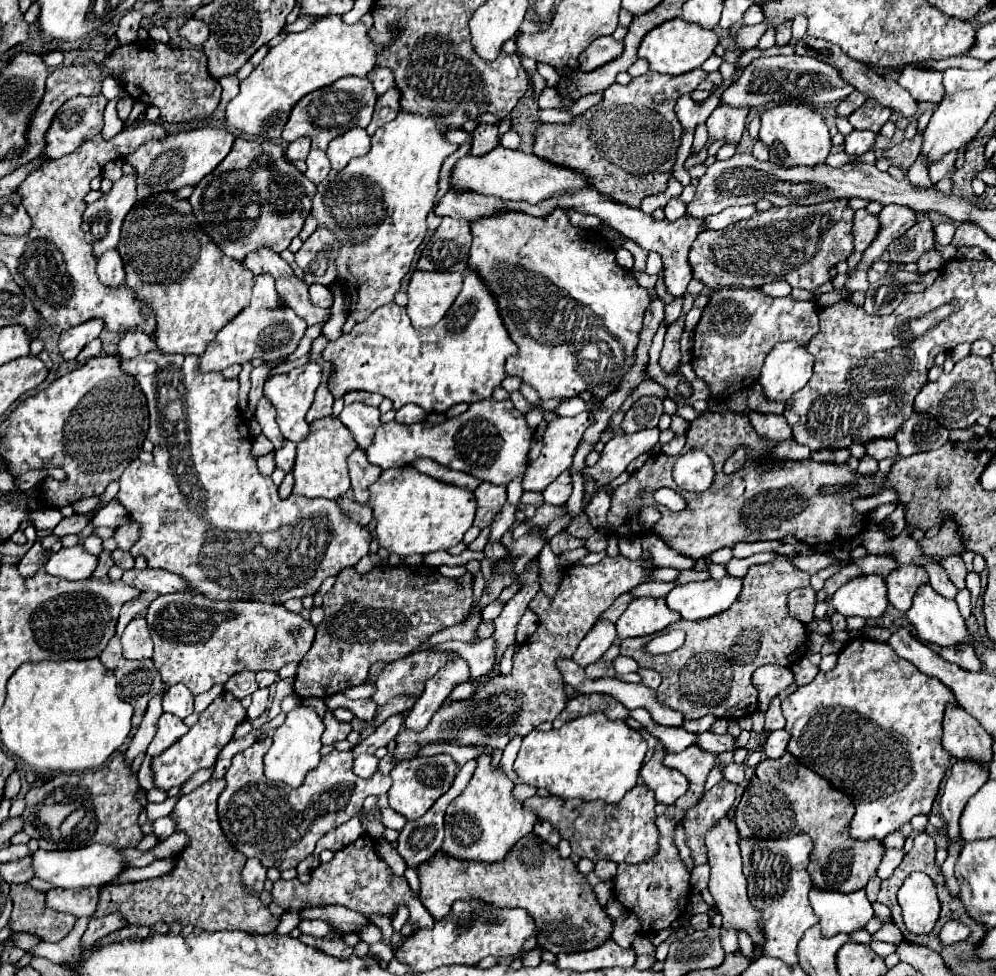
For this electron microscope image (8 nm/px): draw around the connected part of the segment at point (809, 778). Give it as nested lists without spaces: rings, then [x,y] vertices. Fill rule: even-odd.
[[[785,753],[781,759],[765,759],[757,765],[743,791],[741,803],[737,805],[735,823],[741,837],[771,839],[789,837],[793,833],[809,835],[815,843],[809,863],[813,885],[825,891],[851,893],[867,885],[885,855],[885,847],[879,839],[859,841],[849,835],[853,815],[855,807],[845,793],[831,787],[827,779],[819,777],[809,767],[801,765],[791,753]]]

